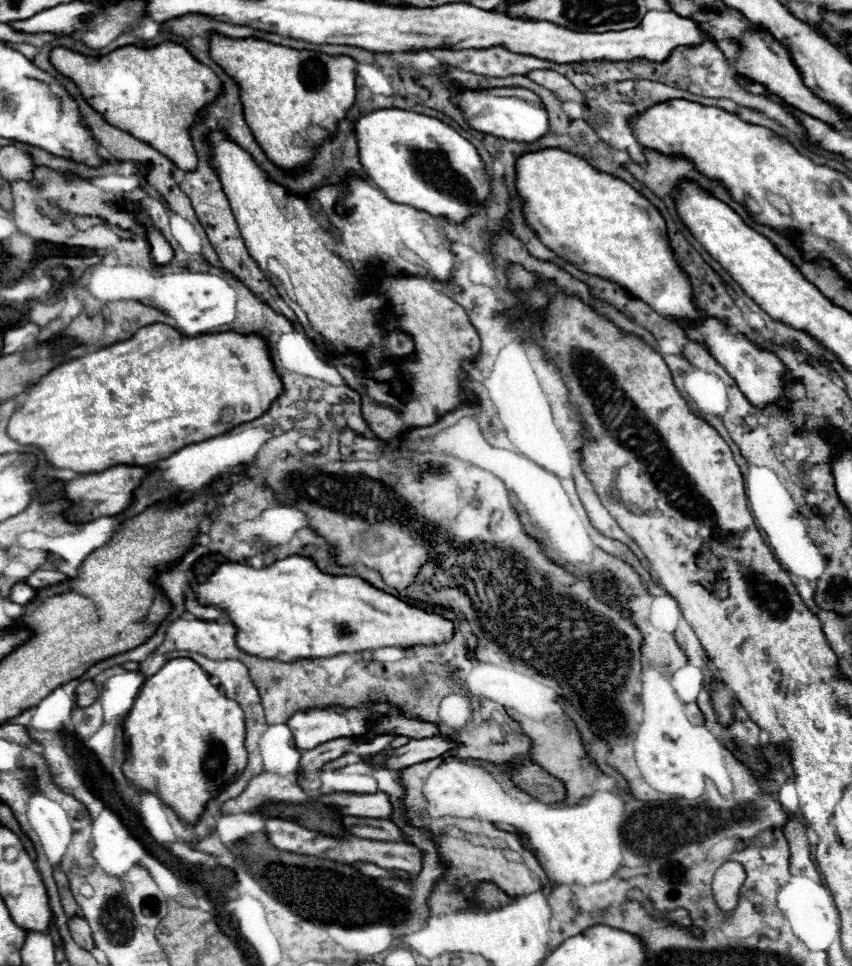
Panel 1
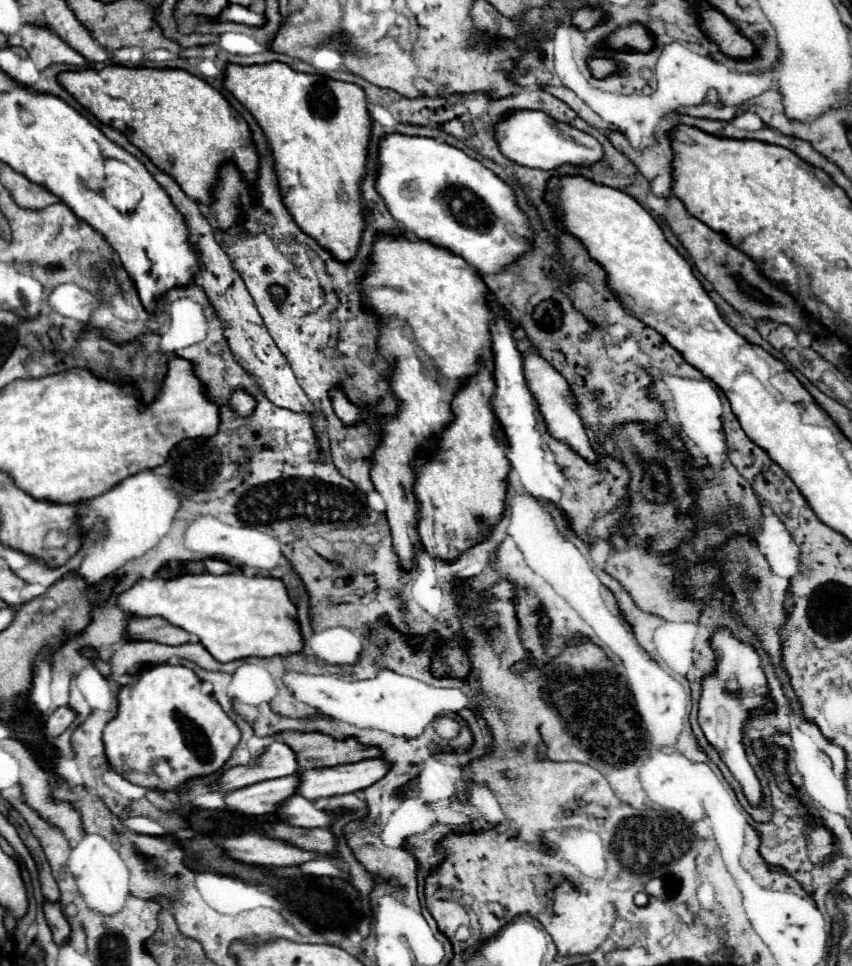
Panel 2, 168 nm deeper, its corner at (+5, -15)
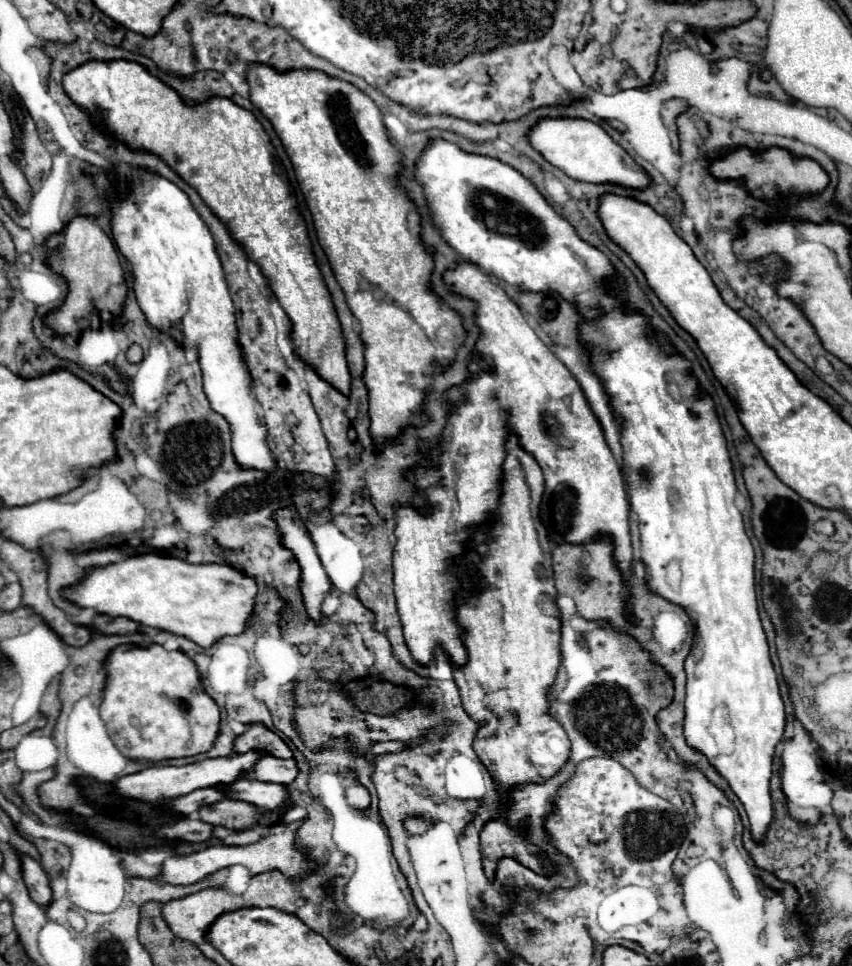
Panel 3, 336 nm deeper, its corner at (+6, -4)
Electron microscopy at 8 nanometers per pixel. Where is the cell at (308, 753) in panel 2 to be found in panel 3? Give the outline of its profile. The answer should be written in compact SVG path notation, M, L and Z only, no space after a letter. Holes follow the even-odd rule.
M251 724L245 734L235 740L235 754L261 750L277 758L293 758L293 748L265 724Z

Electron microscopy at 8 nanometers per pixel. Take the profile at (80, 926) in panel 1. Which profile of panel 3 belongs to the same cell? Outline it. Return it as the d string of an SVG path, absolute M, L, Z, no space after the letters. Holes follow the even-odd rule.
M21 856L23 860L23 878L25 884L29 888L31 898L41 904L43 908L47 908L53 900L53 892L51 892L51 884L49 884L49 876L45 874L45 870L41 868L41 864L29 856Z

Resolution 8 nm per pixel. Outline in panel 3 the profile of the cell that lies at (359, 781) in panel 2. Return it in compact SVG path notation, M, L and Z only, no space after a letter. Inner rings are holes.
M265 756L257 762L255 770L251 774L247 774L253 780L263 780L263 782L275 782L275 784L285 784L289 786L299 774L299 766L297 762L291 760L283 760L283 758L275 758L275 756Z

